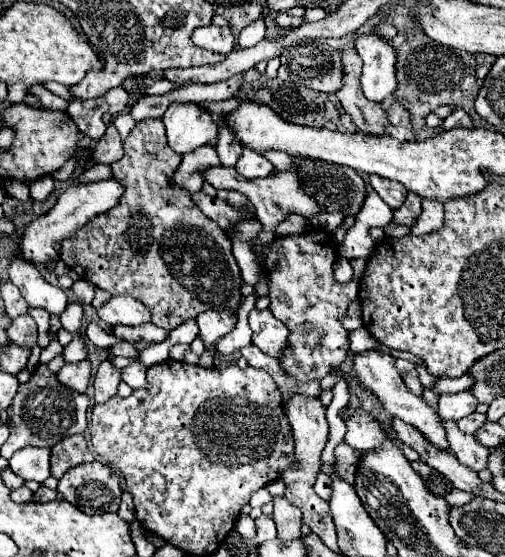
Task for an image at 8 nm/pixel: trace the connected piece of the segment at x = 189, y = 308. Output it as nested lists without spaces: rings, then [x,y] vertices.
[[[147,118],[135,124],[129,136],[123,140],[125,154],[119,162],[113,162],[113,178],[125,184],[125,196],[121,202],[89,220],[77,234],[61,244],[61,260],[67,268],[75,270],[79,278],[111,292],[113,296],[129,294],[141,300],[153,312],[153,324],[165,330],[173,330],[189,318],[195,318],[207,310],[235,312],[241,302],[241,270],[231,252],[231,240],[223,228],[207,218],[191,200],[187,192],[173,188],[169,180],[181,162],[181,154],[173,152],[165,140],[165,126],[159,118]]]

